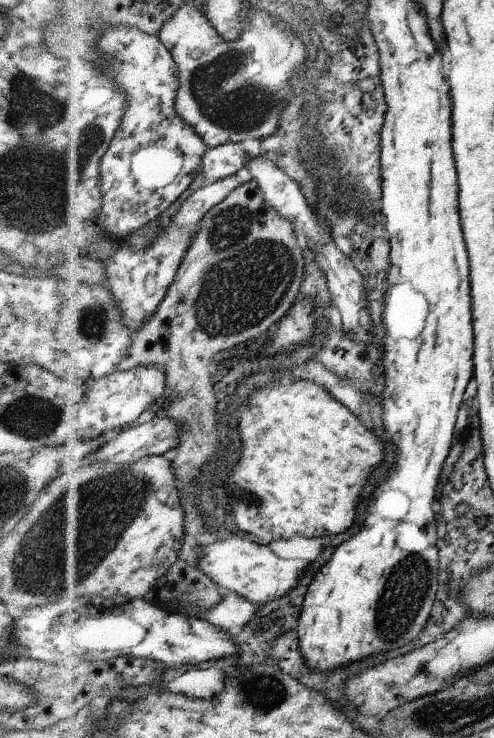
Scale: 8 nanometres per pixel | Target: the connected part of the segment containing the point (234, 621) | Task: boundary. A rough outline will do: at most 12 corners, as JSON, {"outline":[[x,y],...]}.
{"outline":[[226,591],[218,606],[200,616],[236,636],[258,608]]}

